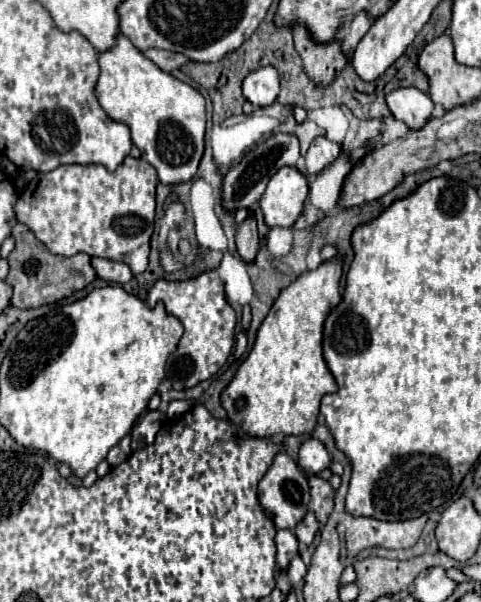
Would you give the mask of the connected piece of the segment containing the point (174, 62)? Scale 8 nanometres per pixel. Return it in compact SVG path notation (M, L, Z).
M151 48L151 50L145 50L143 52L149 60L153 60L161 70L165 72L171 72L175 68L179 68L181 64L189 62L183 54L177 54L177 52L169 52L169 50L157 50L157 48Z

